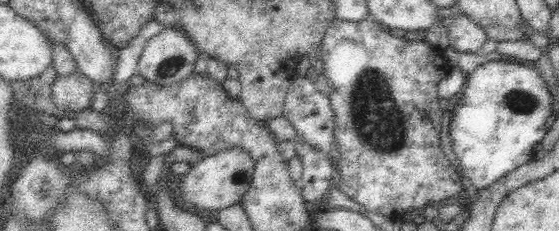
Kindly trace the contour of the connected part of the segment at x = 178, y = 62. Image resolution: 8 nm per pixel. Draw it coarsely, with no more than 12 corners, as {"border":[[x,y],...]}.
{"border":[[178,27],[148,40],[137,74],[159,86],[188,79],[203,56]]}

